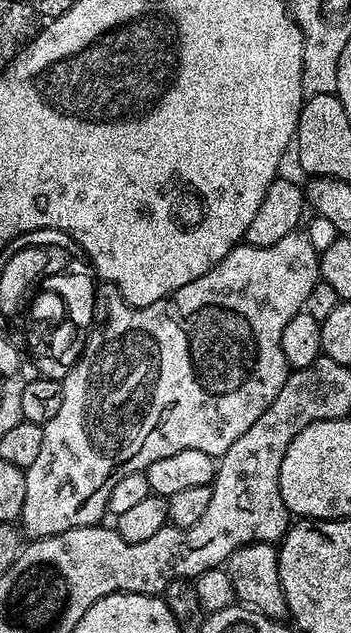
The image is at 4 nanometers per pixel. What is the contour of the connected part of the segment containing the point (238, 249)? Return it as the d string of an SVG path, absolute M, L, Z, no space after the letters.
M294 230L289 232L277 244L268 246L248 246L240 244L234 246L205 276L197 276L197 280L189 280L185 288L177 288L173 293L166 294L161 300L153 300L153 304L144 306L131 306L115 290L114 286L107 284L95 291L95 312L98 321L103 321L99 327L96 325L90 331L85 345L82 347L79 358L71 369L64 373L61 381L63 395L61 396L61 409L53 420L49 420L43 428L41 449L37 451L37 460L27 466L25 476L25 508L21 508L22 533L28 539L44 538L45 536L57 536L61 532L69 532L69 528L85 528L86 526L98 526L104 521L109 504L109 492L125 476L129 476L138 470L146 471L153 460L165 460L165 456L173 456L177 452L186 450L200 450L212 456L221 456L236 442L237 439L248 430L253 423L273 404L277 392L281 392L281 384L285 384L289 373L289 367L285 360L285 352L281 352L281 332L285 332L285 324L293 320L303 309L309 292L321 280L319 276L320 251L309 244L309 236L306 232Z

